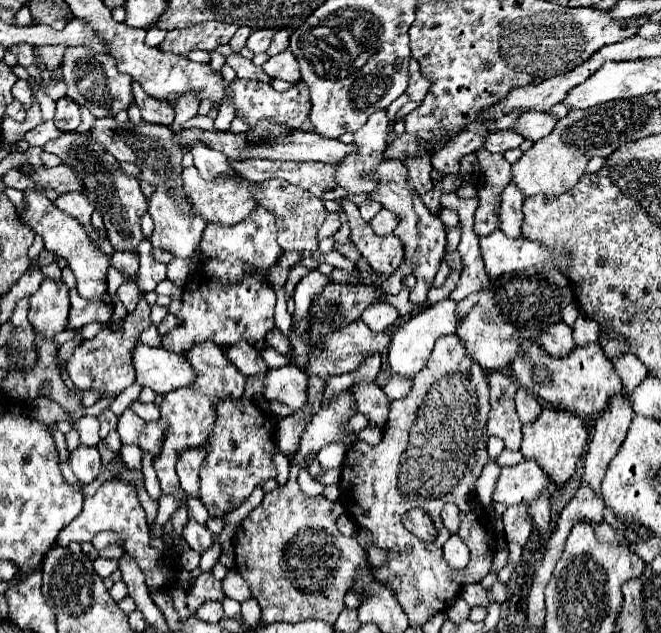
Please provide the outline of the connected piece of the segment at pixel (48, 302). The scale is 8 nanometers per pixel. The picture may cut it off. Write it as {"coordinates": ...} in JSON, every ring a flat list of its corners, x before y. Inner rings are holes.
{"coordinates":[[45,279,37,293,29,299,29,323,47,341,67,329,69,287,61,281]]}

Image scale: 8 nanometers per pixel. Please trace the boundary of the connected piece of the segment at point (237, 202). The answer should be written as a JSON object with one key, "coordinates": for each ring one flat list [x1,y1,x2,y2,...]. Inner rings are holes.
{"coordinates":[[195,167,183,169,183,193,185,193,185,199,193,205,197,215,201,215,207,223,219,223,219,225,239,223,257,205,251,193,251,185,245,183,245,179,235,177,235,179,221,179,221,183,213,183,213,181,207,183,199,177]]}

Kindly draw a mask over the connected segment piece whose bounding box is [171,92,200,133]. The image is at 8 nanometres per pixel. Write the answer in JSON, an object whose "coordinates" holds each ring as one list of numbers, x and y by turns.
{"coordinates":[[187,92,180,97,175,104,175,119,171,125,172,131,179,133,183,131,181,123,191,119,197,114,200,101,197,99,195,93]]}

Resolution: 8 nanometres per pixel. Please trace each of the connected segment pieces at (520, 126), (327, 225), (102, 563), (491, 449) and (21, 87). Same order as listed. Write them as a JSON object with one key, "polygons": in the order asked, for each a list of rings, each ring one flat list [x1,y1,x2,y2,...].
{"polygons":[[[527,111,519,117,519,121,513,125,513,129,517,133,521,133,525,139,539,141,541,137,549,135,555,129,557,121,559,119,547,111]],[[329,213,329,217,325,219,325,223,321,225,319,229,319,239,327,239,331,235,335,235,341,227,341,219,339,219,339,213]],[[97,559,95,563,93,563,93,567,95,567,95,571,97,571,97,575,99,577,109,577,115,569,119,569,119,561,117,559]],[[495,436,488,437,487,452,490,459,495,460,500,455,501,451,503,451,503,449,505,449,505,445,501,439]],[[19,79,19,81,13,85,13,97,15,97,15,99,19,99,21,103,25,103,25,109,29,109,29,107,31,107,33,97,31,97,31,89,29,89,27,79]]]}

